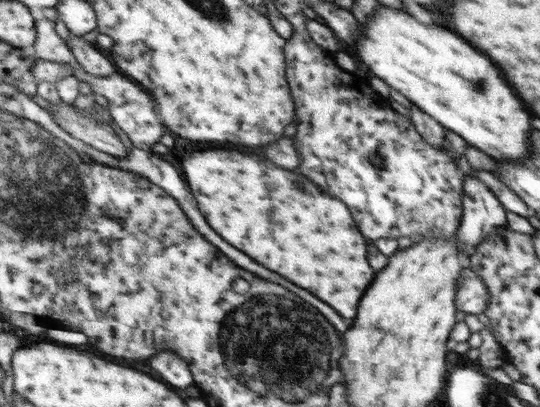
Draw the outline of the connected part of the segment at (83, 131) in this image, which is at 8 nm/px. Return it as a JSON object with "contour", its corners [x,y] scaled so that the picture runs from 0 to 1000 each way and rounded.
{"contour":[[[117,246],[100,256],[93,248],[89,253],[96,265],[96,280],[113,305],[113,314],[130,332],[211,386],[228,391],[241,383],[237,381],[237,359],[226,349],[222,329],[211,319],[211,310],[204,302],[194,305],[156,287],[137,270],[137,256],[126,256]]]}

